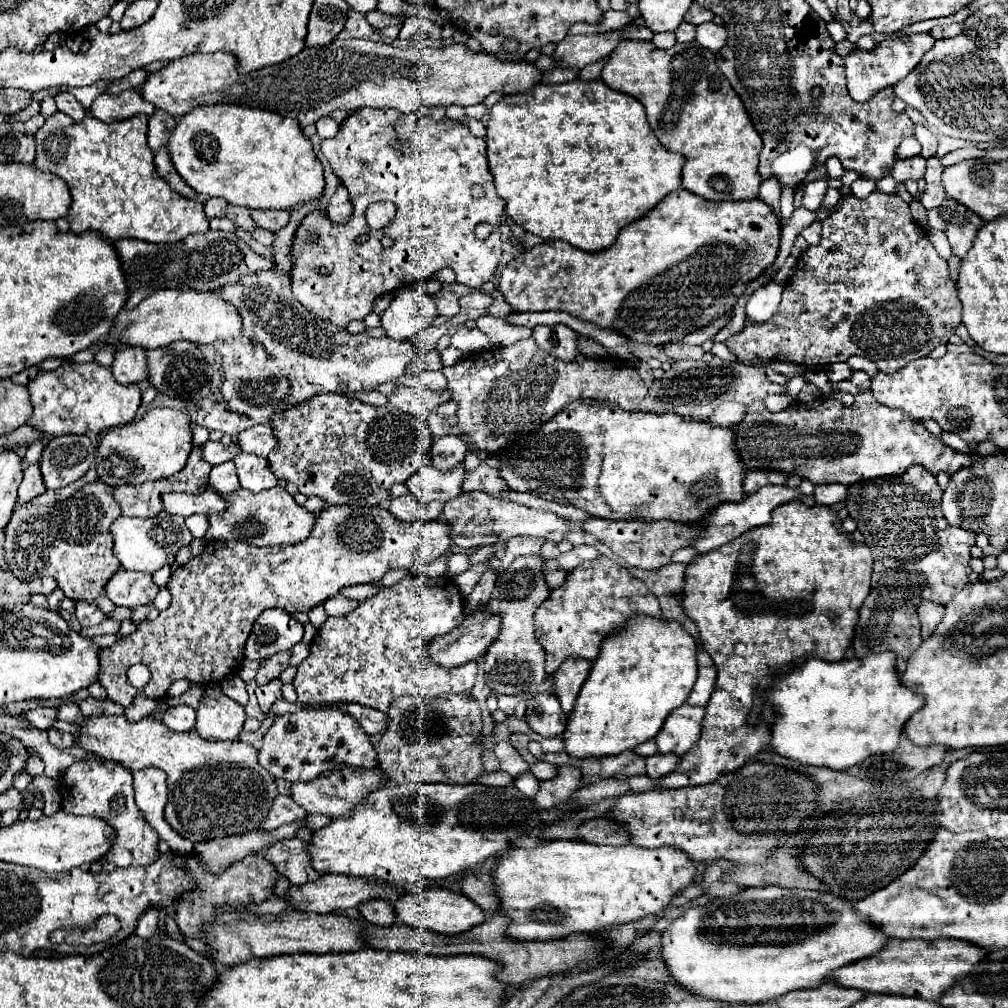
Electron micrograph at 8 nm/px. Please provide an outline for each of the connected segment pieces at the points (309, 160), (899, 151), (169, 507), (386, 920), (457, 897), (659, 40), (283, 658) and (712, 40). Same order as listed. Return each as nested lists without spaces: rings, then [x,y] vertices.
[[[200,106],[180,118],[168,150],[178,174],[198,192],[256,210],[294,210],[324,194],[324,168],[292,118],[242,106]]]
[[[914,136],[902,138],[900,146],[896,148],[896,160],[906,160],[912,156],[918,156],[918,140]]]
[[[170,492],[162,496],[162,506],[166,512],[188,518],[192,514],[214,514],[224,510],[224,498],[216,492],[200,492],[200,494],[178,494]]]
[[[368,900],[362,902],[358,906],[360,916],[368,922],[368,924],[376,924],[376,926],[390,926],[394,924],[394,914],[392,914],[392,904],[388,904],[386,900]]]
[[[428,888],[412,894],[404,894],[400,900],[394,902],[394,914],[400,922],[414,926],[418,930],[432,930],[436,934],[462,934],[486,920],[484,910],[476,906],[472,900],[464,898],[464,894],[454,892],[450,888]]]
[[[660,32],[660,34],[654,34],[654,46],[656,48],[662,48],[662,50],[666,50],[666,48],[670,48],[672,44],[676,44],[676,38],[674,38],[674,34],[672,32]]]
[[[290,652],[274,654],[274,656],[270,656],[270,658],[260,662],[260,668],[258,668],[258,674],[256,674],[256,682],[258,684],[270,682],[270,680],[278,678],[288,666],[290,666]]]
[[[714,22],[708,24],[700,24],[698,26],[698,34],[696,34],[696,42],[712,52],[718,52],[724,44],[726,44],[726,28],[718,26]]]

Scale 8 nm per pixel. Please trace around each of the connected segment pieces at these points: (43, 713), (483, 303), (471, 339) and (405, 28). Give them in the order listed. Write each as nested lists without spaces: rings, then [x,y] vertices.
[[[40,706],[40,708],[34,708],[34,710],[26,712],[26,714],[24,714],[24,720],[26,720],[32,728],[48,730],[48,728],[54,724],[54,714],[56,714],[56,708]]]
[[[472,292],[472,294],[466,294],[460,298],[460,306],[464,308],[478,308],[478,310],[486,310],[488,306],[492,306],[492,296],[490,294],[484,294],[484,292]]]
[[[464,326],[450,338],[450,346],[454,348],[460,348],[464,352],[480,352],[480,350],[486,350],[490,346],[488,342],[488,336],[482,334],[478,328],[474,330],[466,330]]]
[[[410,16],[410,18],[404,20],[398,38],[402,38],[402,40],[404,40],[404,38],[412,38],[412,36],[418,34],[418,32],[426,32],[426,34],[430,34],[430,38],[434,38],[434,40],[440,40],[440,38],[442,38],[442,28],[440,28],[440,26],[436,26],[436,24],[434,24],[432,20],[428,20],[428,18],[416,18],[416,16]]]

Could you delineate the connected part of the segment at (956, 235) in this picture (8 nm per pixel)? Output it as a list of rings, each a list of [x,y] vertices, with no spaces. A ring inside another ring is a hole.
[[[946,198],[940,208],[928,210],[928,224],[936,230],[942,230],[948,236],[952,254],[964,258],[964,254],[972,246],[976,232],[984,222],[978,214],[968,210],[958,200]]]

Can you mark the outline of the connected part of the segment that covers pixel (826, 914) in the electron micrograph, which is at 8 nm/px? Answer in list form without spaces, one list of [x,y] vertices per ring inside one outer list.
[[[766,886],[746,888],[740,894],[688,908],[680,918],[666,926],[660,952],[672,980],[692,996],[720,1002],[758,1004],[776,1000],[792,990],[820,986],[832,970],[880,952],[884,942],[888,942],[888,938],[884,938],[884,934],[876,934],[864,918],[858,918],[852,902],[848,900],[836,898],[830,892]]]

